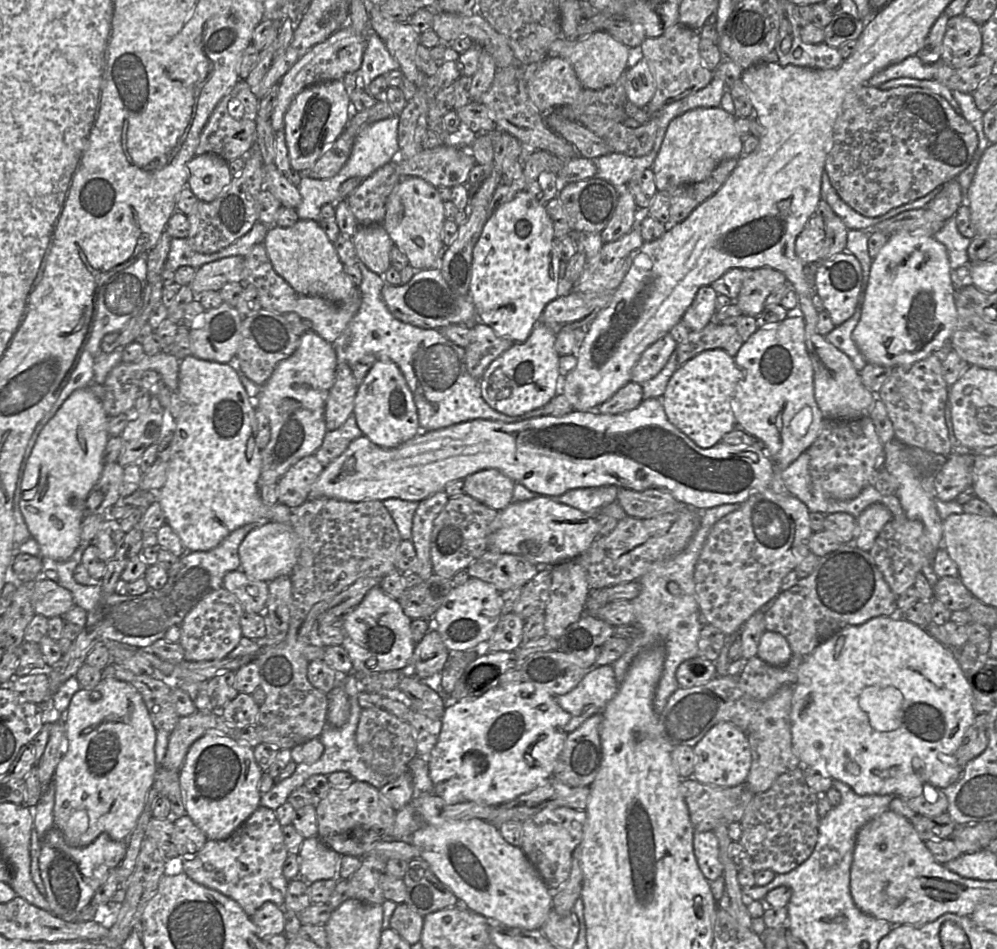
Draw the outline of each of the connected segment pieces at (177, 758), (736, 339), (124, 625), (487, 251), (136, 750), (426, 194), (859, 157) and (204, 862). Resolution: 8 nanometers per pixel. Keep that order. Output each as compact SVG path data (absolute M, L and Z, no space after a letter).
M196 711L187 717L180 717L170 733L166 754L161 766L179 772L191 745L206 734L230 736L240 729L229 726L220 712L202 713Z
M709 322L699 331L690 331L687 338L677 345L678 367L699 353L711 349L722 349L734 358L743 343L735 325Z
M259 520L246 524L231 532L217 547L209 551L187 551L179 560L168 569L168 580L163 588L149 588L141 595L120 595L117 593L104 594L99 582L92 582L89 585L82 585L75 581L74 570L81 563L82 555L89 543L80 543L75 552L64 561L45 560L45 564L57 571L59 583L68 589L72 595L75 605L82 607L87 612L96 607L101 608L102 613L102 641L116 645L130 645L138 649L149 649L159 639L163 639L167 630L173 625L180 625L189 611L207 594L223 587L224 577L228 572L241 568L239 558L239 546L252 530L258 528L269 520Z
M527 191L518 192L515 197L500 205L486 221L482 233L473 248L472 273L470 281L471 300L475 306L478 322L488 325L500 337L511 339L514 343L525 342L531 334L534 326L540 322L540 316L546 305L558 297L560 258L557 254L557 239L549 218L546 207L542 205L532 194Z
M103 678L93 689L79 689L72 697L64 715L66 745L54 774L55 804L54 825L60 830L66 842L74 847L85 847L92 843L101 833L107 833L113 840L127 841L134 830L144 809L146 797L154 785L158 769L155 757L157 730L155 729L142 695L131 684L115 678Z
M409 177L403 178L389 195L383 227L415 270L441 269L441 254L445 249L442 239L445 220L444 203L437 188L420 177Z
M866 84L848 93L842 103L824 171L845 203L865 217L877 217L955 179L971 163L977 145L975 129L942 96L914 86L882 90Z
M260 805L227 839L207 840L196 854L181 857L182 872L235 900L252 917L265 902L283 906L289 884L283 874L288 855L275 811Z

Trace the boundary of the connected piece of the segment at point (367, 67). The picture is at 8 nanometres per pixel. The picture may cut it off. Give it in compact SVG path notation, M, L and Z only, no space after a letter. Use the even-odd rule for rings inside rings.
M367 32L366 48L356 78L357 87L367 90L375 78L397 69L400 69L400 65L391 56L383 40L375 32Z

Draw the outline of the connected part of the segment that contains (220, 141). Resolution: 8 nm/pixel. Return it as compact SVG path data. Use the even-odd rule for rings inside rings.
M240 79L233 89L218 103L208 123L200 135L196 156L214 154L227 162L245 158L255 147L257 113L259 99L244 79Z

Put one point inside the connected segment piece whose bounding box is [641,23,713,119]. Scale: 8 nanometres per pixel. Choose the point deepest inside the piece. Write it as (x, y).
(674, 59)

